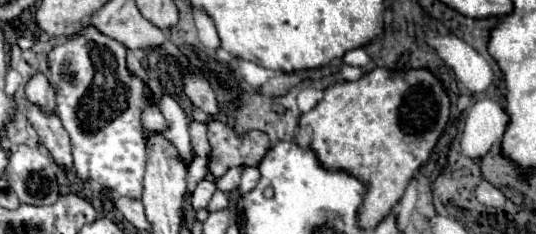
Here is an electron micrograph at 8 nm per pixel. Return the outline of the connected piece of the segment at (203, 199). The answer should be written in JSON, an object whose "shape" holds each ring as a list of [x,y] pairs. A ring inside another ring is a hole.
{"shape":[[[206,179],[200,181],[198,187],[196,187],[196,191],[192,193],[192,207],[194,207],[194,209],[208,207],[214,191],[216,191],[216,185],[214,185],[212,181],[206,181]]]}

